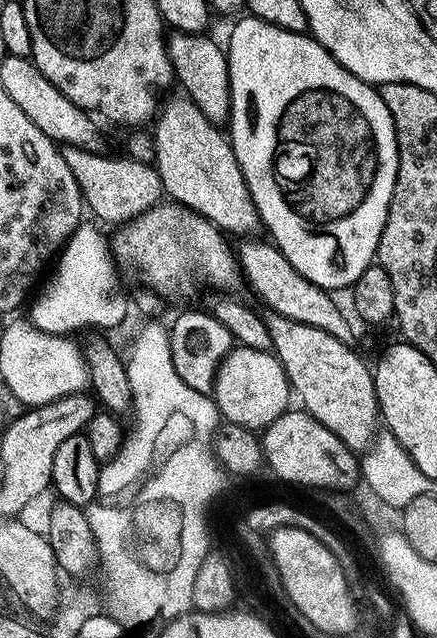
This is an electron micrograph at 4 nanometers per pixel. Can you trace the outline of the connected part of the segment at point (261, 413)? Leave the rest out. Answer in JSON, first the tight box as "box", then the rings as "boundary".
{"box":[212,345,292,432],"boundary":[[[237,345],[217,370],[212,391],[221,419],[260,432],[289,409],[292,389],[277,356],[271,351]]]}

